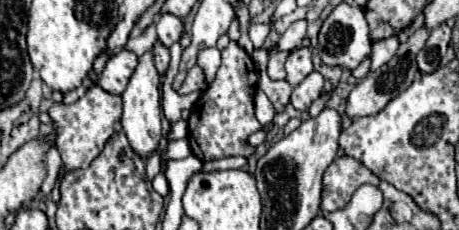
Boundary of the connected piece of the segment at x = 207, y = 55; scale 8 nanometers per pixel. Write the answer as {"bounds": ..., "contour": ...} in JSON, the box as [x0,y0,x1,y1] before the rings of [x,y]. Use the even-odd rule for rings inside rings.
{"bounds":[197,46,219,82],"contour":[[[213,46],[213,48],[207,48],[207,50],[201,50],[199,52],[199,58],[197,58],[197,64],[203,68],[205,76],[207,76],[207,82],[211,82],[215,78],[215,72],[219,68],[219,50]]]}

